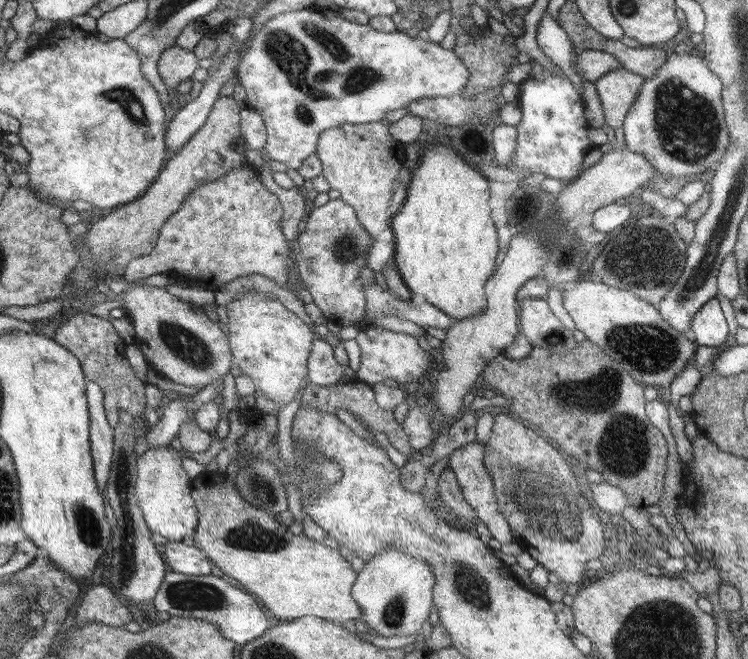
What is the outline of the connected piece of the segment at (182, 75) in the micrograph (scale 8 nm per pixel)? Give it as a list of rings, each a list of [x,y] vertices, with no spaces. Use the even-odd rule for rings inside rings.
[[[173,44],[159,55],[156,62],[157,74],[168,90],[174,90],[179,82],[190,78],[193,70],[198,68],[197,61],[193,51]]]

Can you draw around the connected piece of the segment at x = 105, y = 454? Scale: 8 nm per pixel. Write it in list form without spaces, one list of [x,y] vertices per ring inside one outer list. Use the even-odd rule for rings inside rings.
[[[85,385],[85,397],[89,408],[89,440],[92,443],[93,468],[96,471],[97,488],[107,487],[112,462],[112,427],[104,412],[103,394],[99,385]]]

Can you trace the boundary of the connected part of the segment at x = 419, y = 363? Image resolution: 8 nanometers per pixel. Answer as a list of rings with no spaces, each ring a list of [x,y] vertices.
[[[364,327],[354,340],[361,353],[361,363],[355,378],[369,386],[391,379],[400,387],[410,390],[422,382],[421,372],[432,361],[431,356],[427,356],[424,350],[419,348],[416,338],[405,333],[397,333],[381,327]]]

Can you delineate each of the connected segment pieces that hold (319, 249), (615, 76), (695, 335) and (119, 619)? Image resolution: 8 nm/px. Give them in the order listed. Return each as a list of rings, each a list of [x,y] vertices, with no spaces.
[[[338,199],[328,200],[319,207],[310,208],[305,227],[299,232],[293,241],[295,244],[295,255],[297,255],[297,272],[300,276],[302,287],[312,296],[311,304],[317,306],[326,320],[333,322],[339,327],[357,324],[364,316],[365,301],[362,292],[363,282],[358,278],[359,268],[365,266],[364,256],[372,239],[369,239],[363,225],[356,219],[355,209],[352,205]]]
[[[619,67],[601,75],[594,82],[605,125],[615,129],[623,124],[624,116],[636,99],[644,79],[637,73]]]
[[[715,296],[696,312],[690,326],[690,338],[697,346],[723,345],[727,336],[727,323]]]
[[[93,585],[81,597],[81,604],[75,612],[75,627],[85,623],[99,623],[109,627],[122,628],[129,623],[131,608],[125,608],[115,596],[111,588]]]

